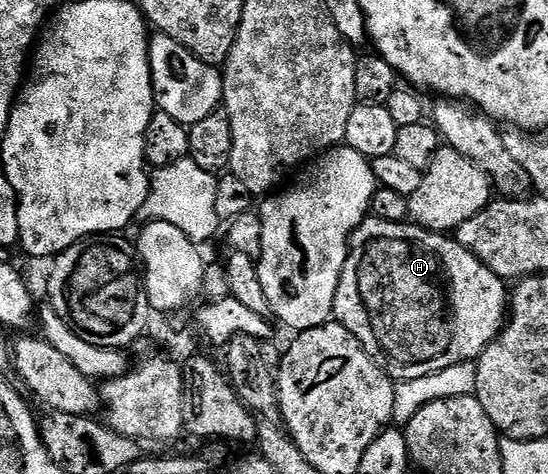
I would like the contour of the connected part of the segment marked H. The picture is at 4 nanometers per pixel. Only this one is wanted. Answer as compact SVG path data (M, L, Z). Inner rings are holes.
M372 215L366 217L358 229L353 232L349 258L341 272L339 287L335 291L335 303L333 304L333 317L336 324L341 325L367 351L372 359L394 383L409 381L411 379L423 379L423 375L435 375L446 371L457 364L476 362L477 358L488 345L501 333L507 324L507 314L511 309L511 293L506 282L491 267L487 267L467 247L460 245L452 236L444 233L433 233L430 229L420 229L412 223L391 223Z

